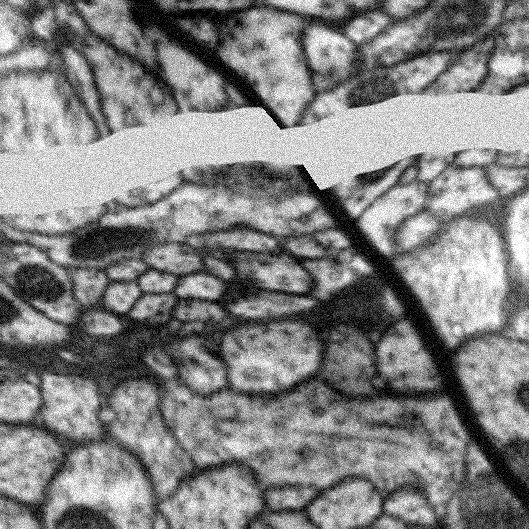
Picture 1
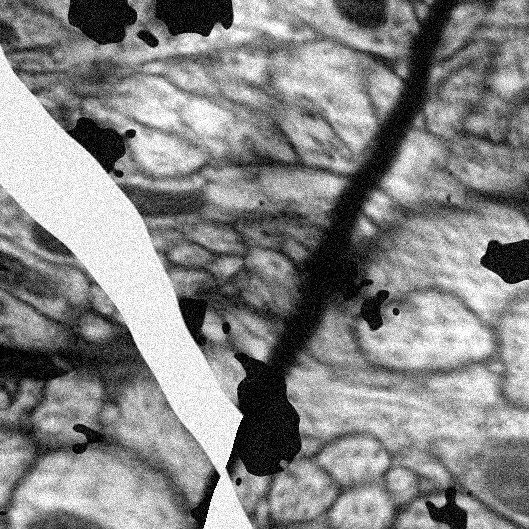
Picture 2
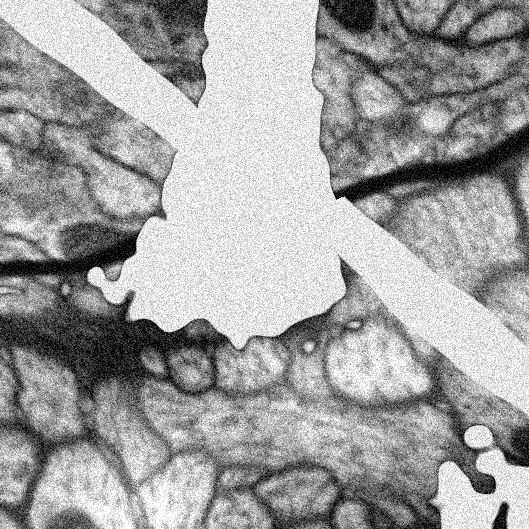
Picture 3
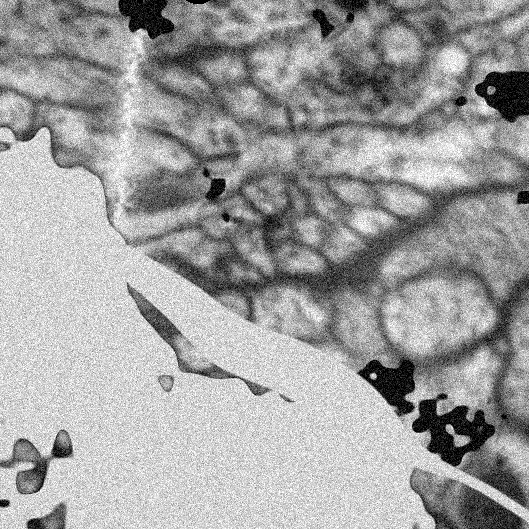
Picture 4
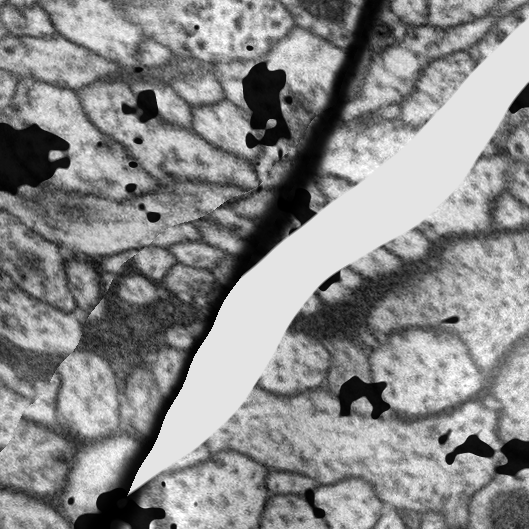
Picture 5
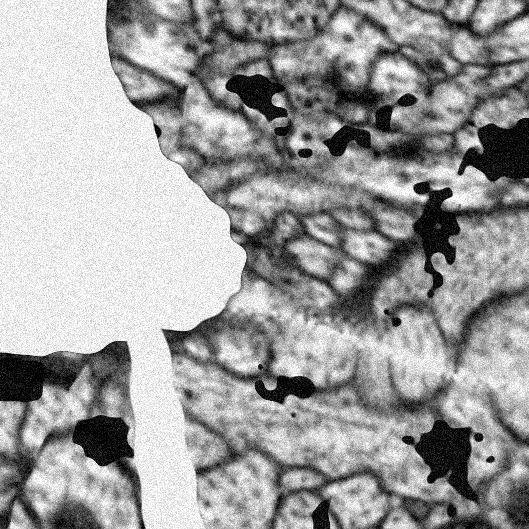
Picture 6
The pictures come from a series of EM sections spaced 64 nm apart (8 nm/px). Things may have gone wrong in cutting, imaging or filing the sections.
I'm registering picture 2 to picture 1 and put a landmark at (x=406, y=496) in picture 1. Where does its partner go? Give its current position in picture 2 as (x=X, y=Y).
(x=415, y=451)

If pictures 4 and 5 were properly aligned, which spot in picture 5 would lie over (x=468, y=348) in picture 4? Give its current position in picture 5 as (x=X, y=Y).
(x=454, y=403)

